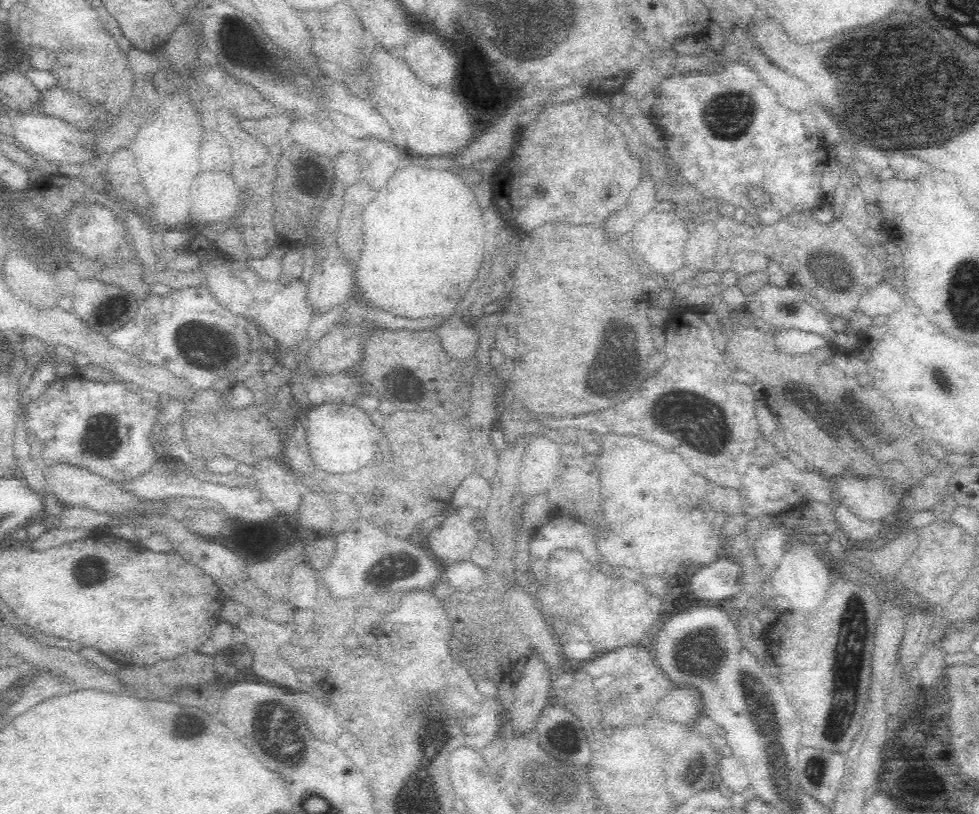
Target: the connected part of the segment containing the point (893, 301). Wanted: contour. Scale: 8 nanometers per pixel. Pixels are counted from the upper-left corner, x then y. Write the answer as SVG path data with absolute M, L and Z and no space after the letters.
M880 282L878 286L870 288L866 294L862 294L860 304L858 304L858 308L866 312L868 316L892 314L900 306L902 306L902 298L888 282Z

